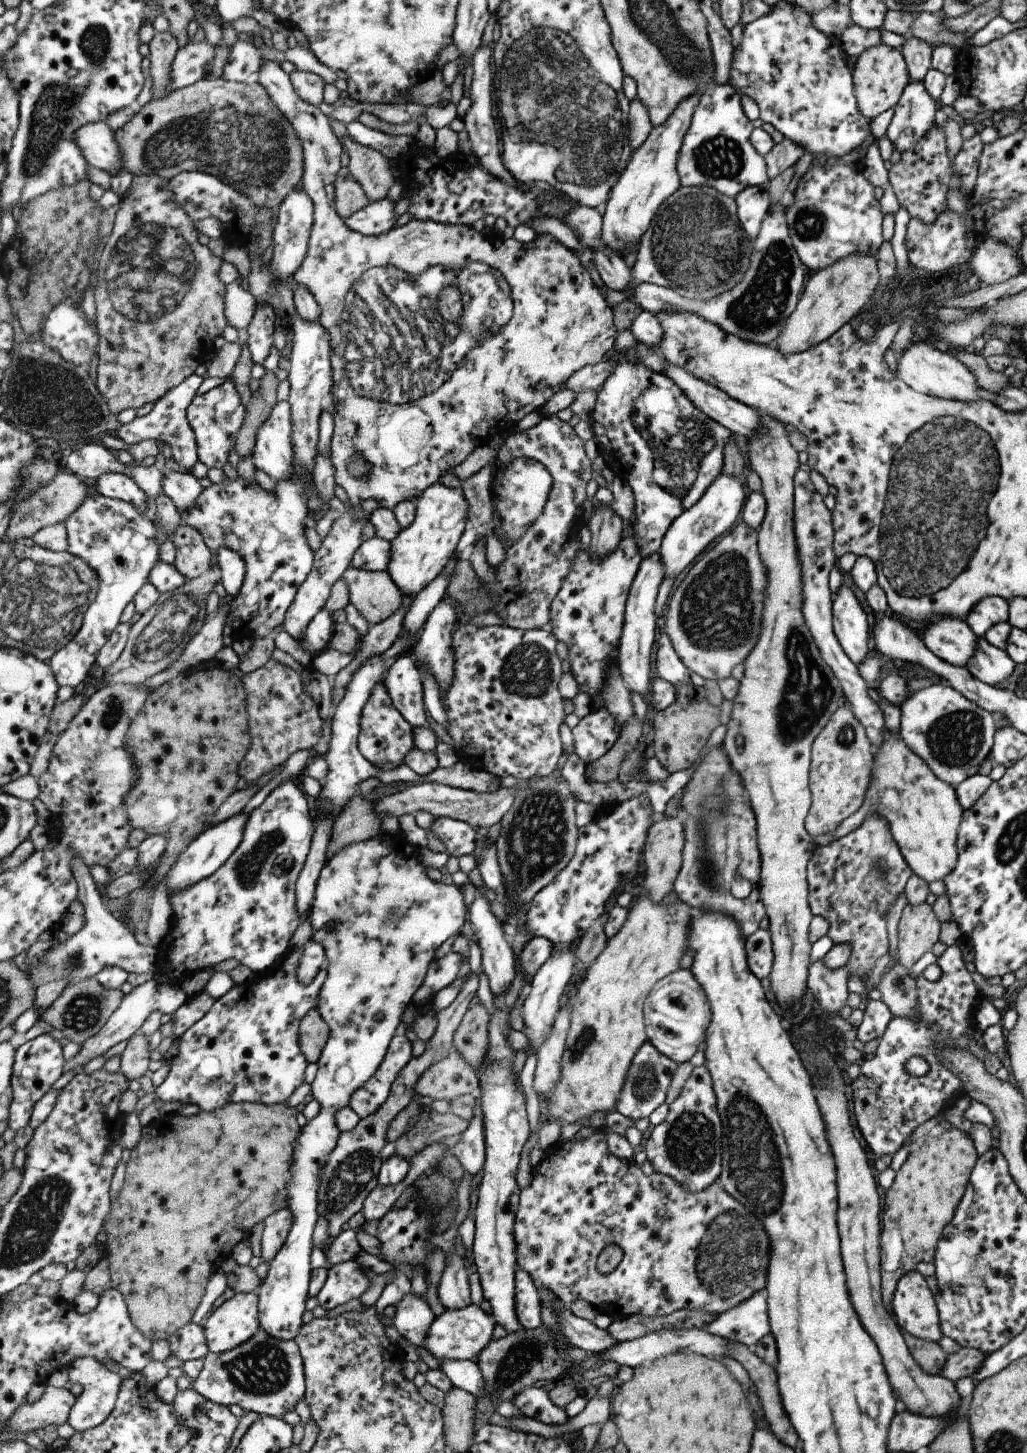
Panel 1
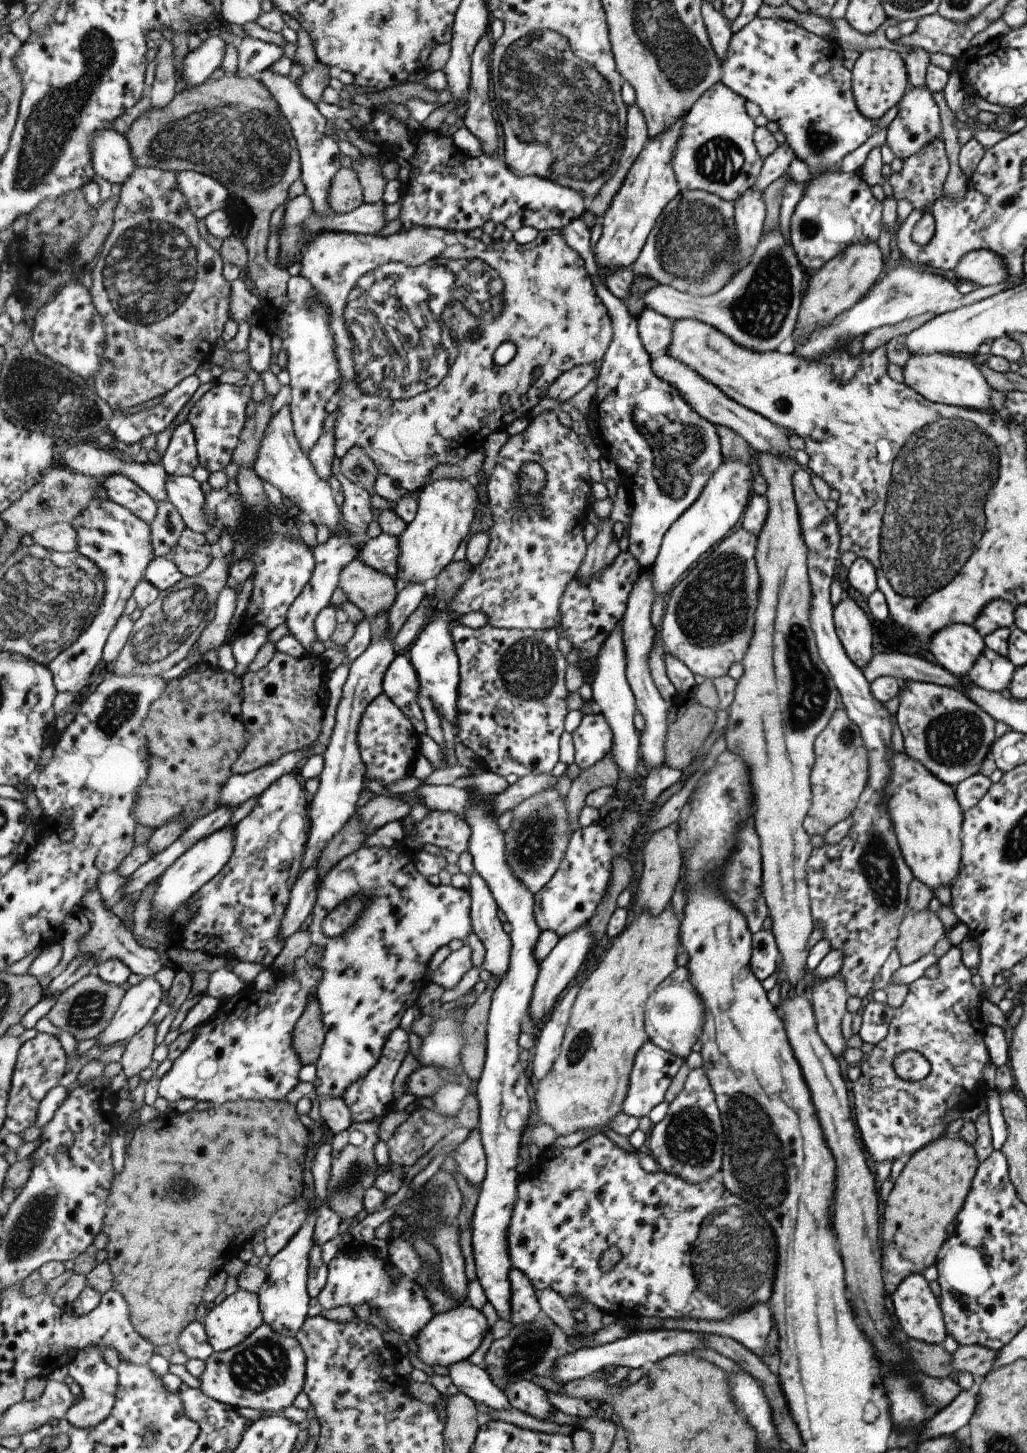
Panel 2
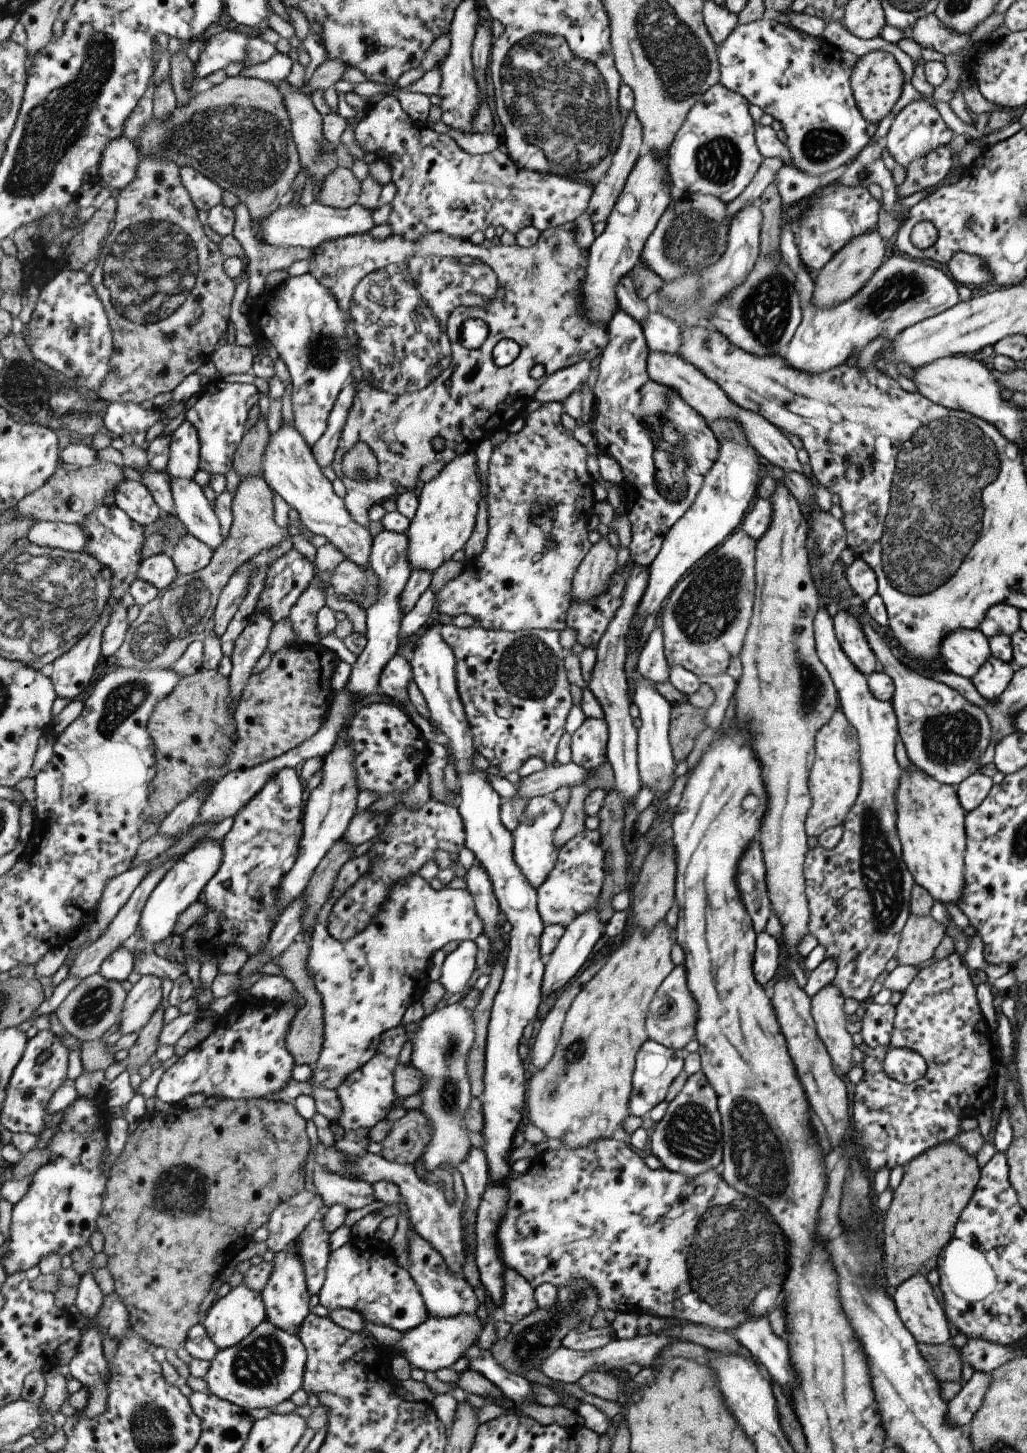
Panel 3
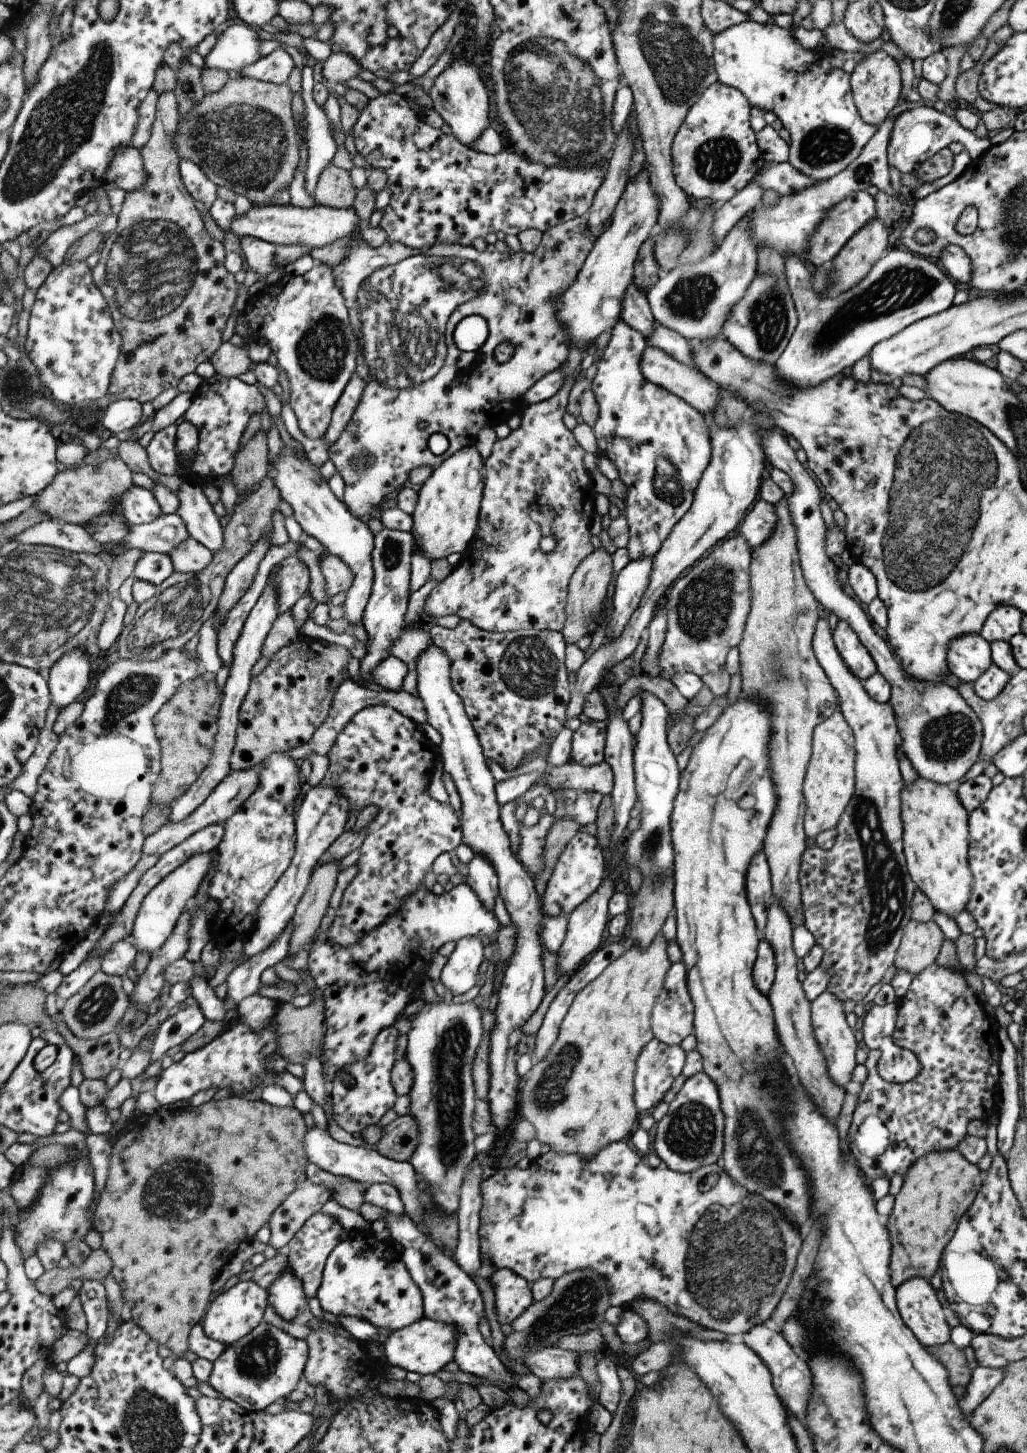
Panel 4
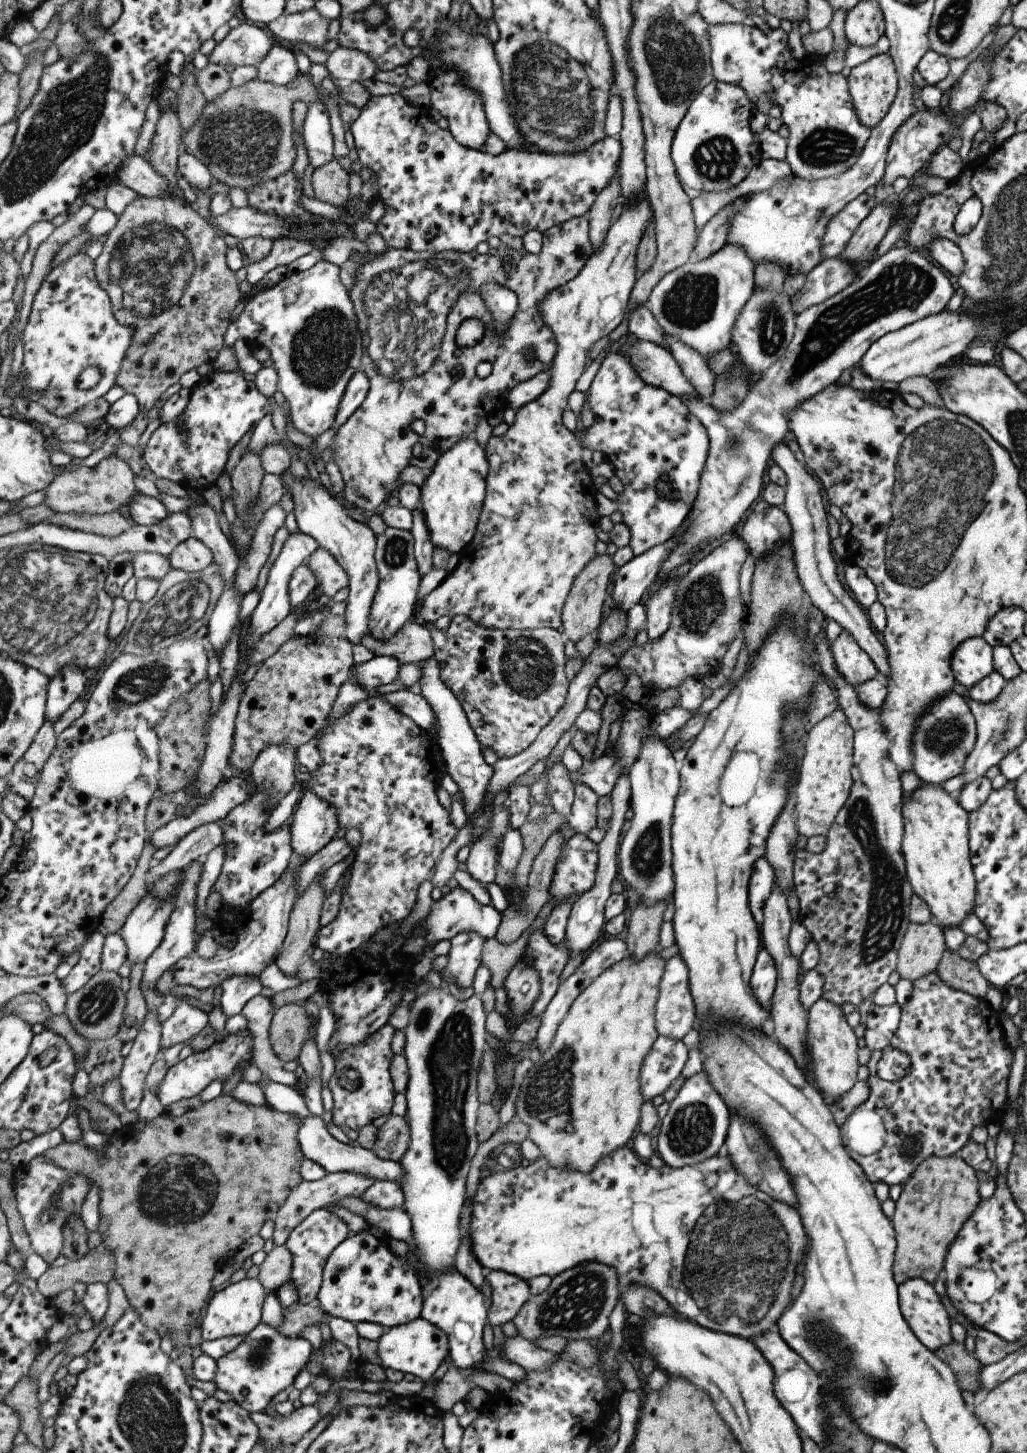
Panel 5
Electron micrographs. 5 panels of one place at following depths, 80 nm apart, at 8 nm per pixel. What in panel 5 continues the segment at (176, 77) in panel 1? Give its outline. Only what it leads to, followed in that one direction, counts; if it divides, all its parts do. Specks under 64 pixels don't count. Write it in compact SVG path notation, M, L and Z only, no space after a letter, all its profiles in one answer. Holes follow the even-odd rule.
M242 19L241 24L226 29L218 38L218 43L210 53L210 62L216 65L233 66L249 66L258 64L269 54L269 51L275 46L277 40L265 27L255 25L247 20Z

